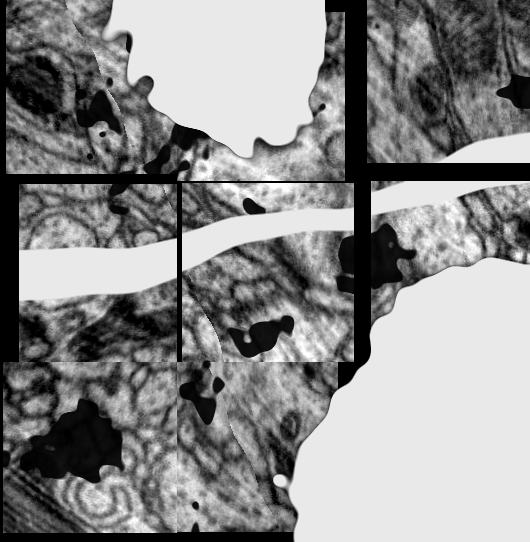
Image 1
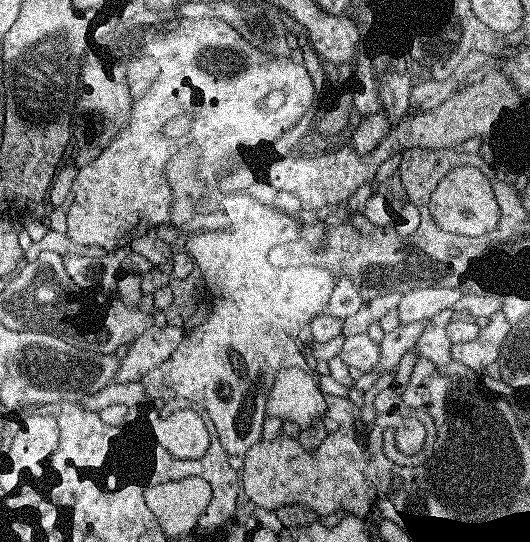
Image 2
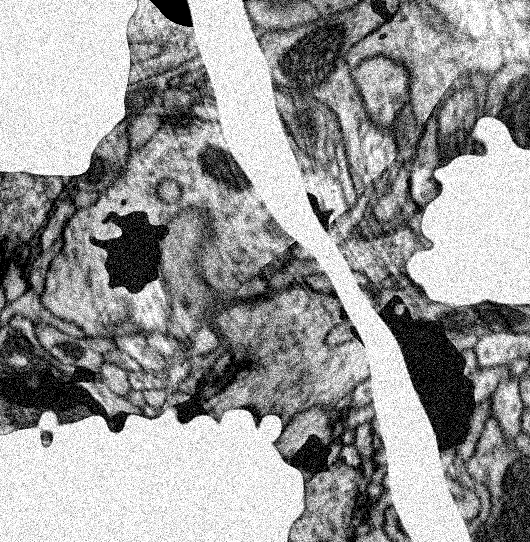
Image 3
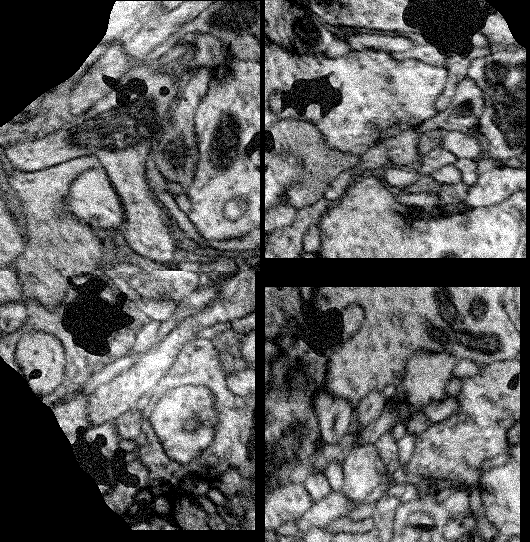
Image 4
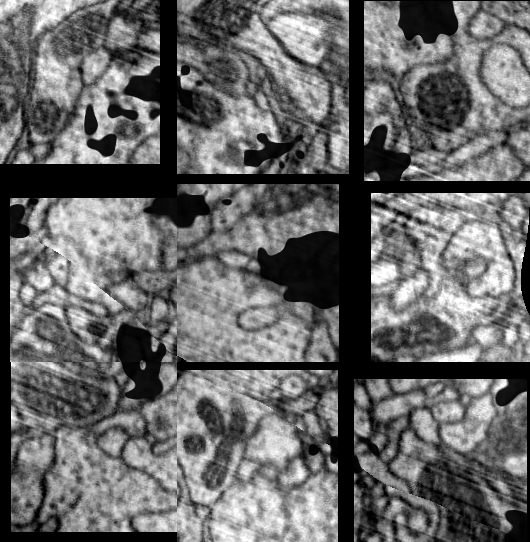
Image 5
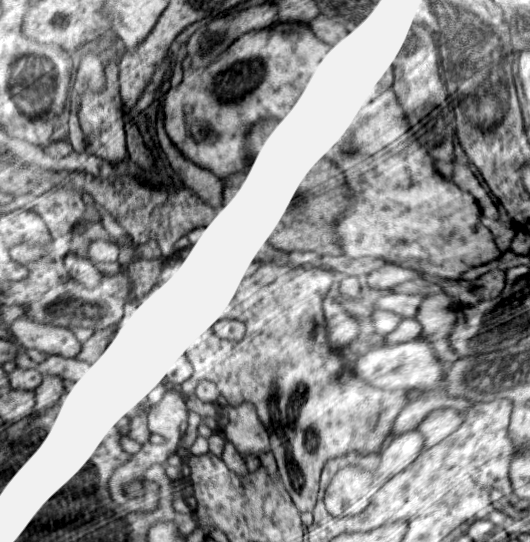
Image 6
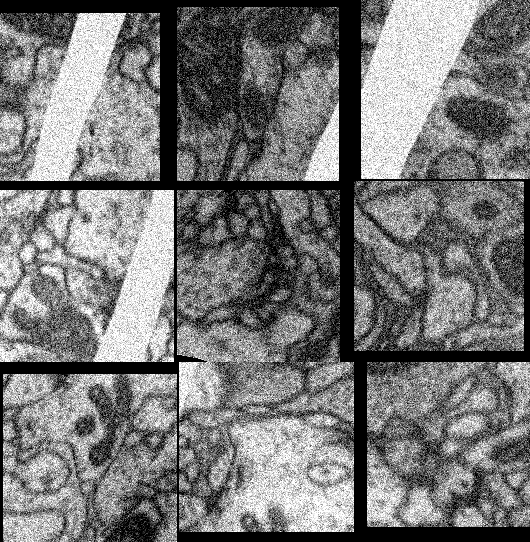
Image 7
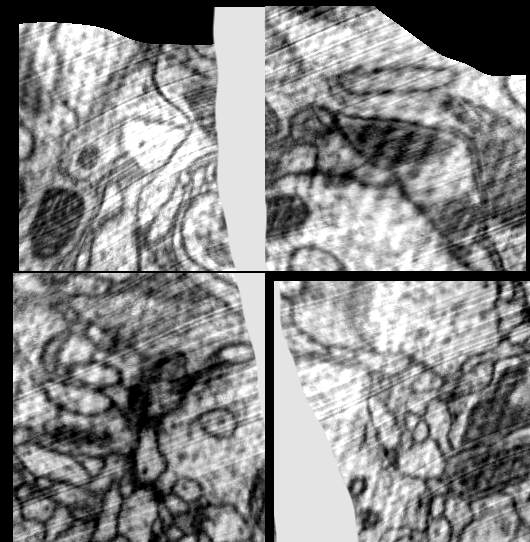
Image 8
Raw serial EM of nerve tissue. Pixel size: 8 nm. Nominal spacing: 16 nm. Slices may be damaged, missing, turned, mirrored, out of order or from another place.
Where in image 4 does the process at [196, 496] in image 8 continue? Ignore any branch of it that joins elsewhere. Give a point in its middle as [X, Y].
[372, 407]

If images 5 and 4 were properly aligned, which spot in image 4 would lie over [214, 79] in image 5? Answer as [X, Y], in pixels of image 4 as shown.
[193, 146]

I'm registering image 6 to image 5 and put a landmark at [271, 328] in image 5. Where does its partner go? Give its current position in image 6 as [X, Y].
[217, 339]

